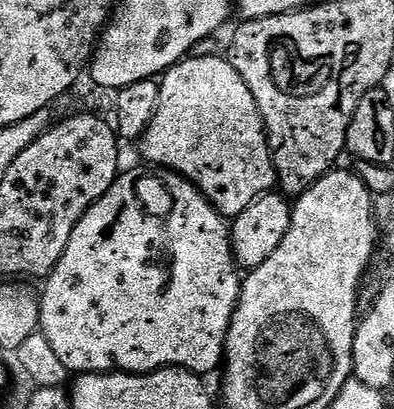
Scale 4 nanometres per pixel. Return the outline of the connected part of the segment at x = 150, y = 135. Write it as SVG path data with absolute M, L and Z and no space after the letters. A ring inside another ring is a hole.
M220 54L208 55L207 57L199 57L198 55L186 57L160 76L159 105L155 109L155 117L151 117L151 125L147 125L147 129L141 134L139 146L141 146L141 155L147 162L154 163L157 167L166 167L166 172L182 175L185 180L195 184L201 190L201 194L205 196L206 201L220 215L226 217L236 217L239 213L243 213L243 209L247 209L247 205L255 202L260 195L270 194L277 182L277 170L273 167L273 153L269 149L269 138L265 135L265 123L261 120L255 97L251 93L251 89L247 89L243 77L239 77L233 64Z

